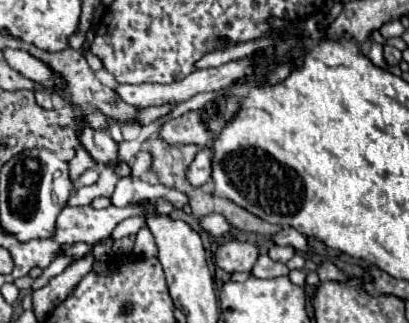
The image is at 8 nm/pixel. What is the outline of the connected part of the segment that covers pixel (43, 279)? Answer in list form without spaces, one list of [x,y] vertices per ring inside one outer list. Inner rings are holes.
[[[61,255],[61,257],[57,257],[45,271],[43,271],[43,275],[39,277],[39,279],[35,279],[35,283],[33,283],[33,289],[39,289],[39,287],[43,287],[51,277],[55,277],[55,275],[59,275],[59,273],[63,273],[73,261],[77,261],[77,259],[81,259],[81,257],[69,257],[69,255]]]

